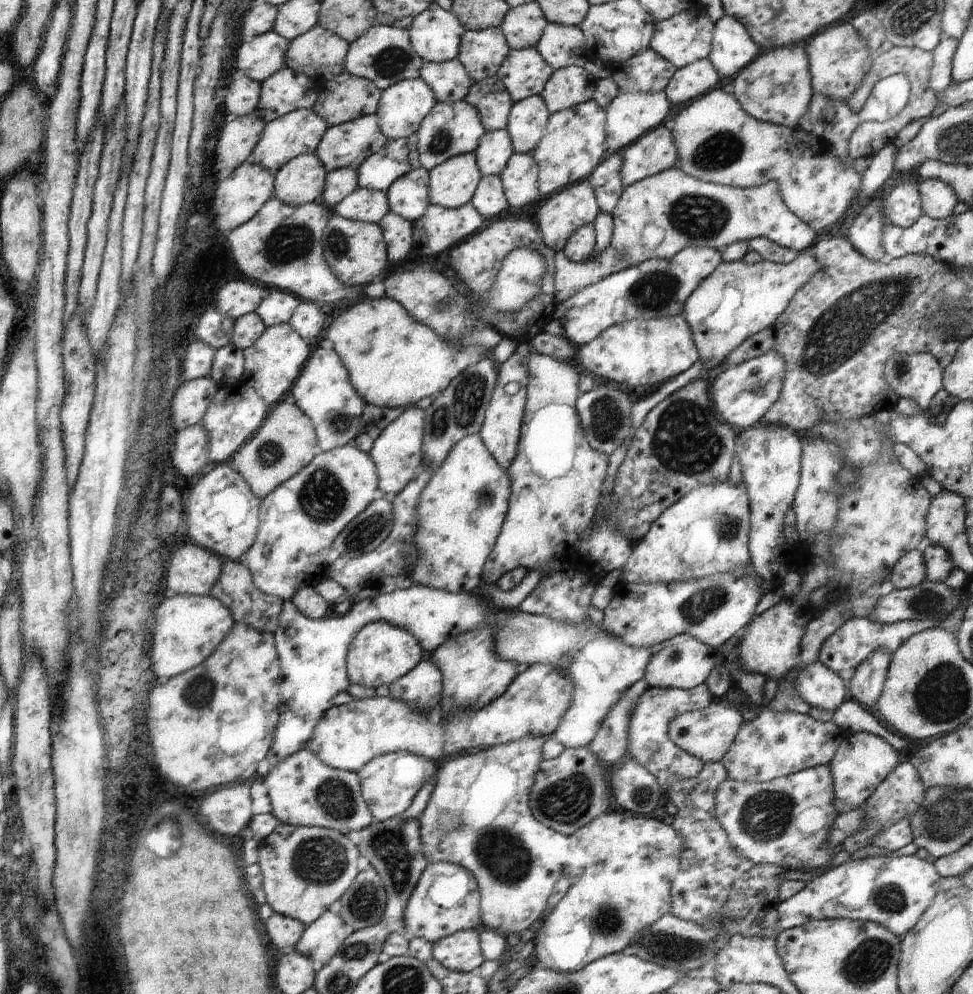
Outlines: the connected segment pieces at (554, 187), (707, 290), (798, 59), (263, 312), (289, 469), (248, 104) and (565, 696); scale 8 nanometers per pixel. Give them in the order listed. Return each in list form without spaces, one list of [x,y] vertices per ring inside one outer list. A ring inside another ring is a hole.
[[[594,100],[549,116],[545,134],[531,153],[539,168],[537,185],[542,196],[553,195],[592,174],[608,150],[606,121],[605,109]]]
[[[808,250],[798,253],[791,263],[786,264],[764,260],[754,264],[722,261],[686,299],[680,312],[690,325],[703,366],[710,369],[722,363],[748,337],[772,327],[786,310],[794,293],[820,269],[817,259]]]
[[[801,44],[775,48],[739,70],[734,86],[729,89],[750,116],[780,126],[794,127],[806,112],[814,94],[808,55]]]
[[[270,288],[268,296],[262,299],[255,313],[267,327],[288,323],[301,301],[301,297],[292,293]]]
[[[282,399],[270,406],[262,426],[231,456],[229,462],[244,477],[254,496],[263,499],[322,452],[307,414]]]
[[[248,77],[238,78],[228,84],[230,96],[228,100],[220,102],[226,113],[236,114],[237,117],[256,113],[259,101],[259,88],[261,83],[250,80]]]
[[[534,663],[527,668],[522,668],[508,685],[506,692],[500,698],[494,699],[479,711],[459,711],[453,717],[441,719],[438,724],[430,722],[430,715],[411,711],[409,706],[402,701],[393,699],[390,695],[381,697],[375,695],[367,699],[352,699],[345,705],[326,709],[322,718],[317,720],[312,736],[308,739],[304,749],[317,755],[325,764],[335,769],[356,771],[362,768],[374,757],[408,751],[418,756],[426,757],[433,762],[460,756],[465,752],[506,744],[530,737],[550,737],[560,726],[564,713],[570,708],[573,697],[573,680],[570,674],[564,674],[552,663]]]

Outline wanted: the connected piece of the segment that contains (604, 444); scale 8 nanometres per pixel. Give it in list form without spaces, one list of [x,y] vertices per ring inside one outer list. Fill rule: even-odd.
[[[608,386],[596,388],[594,392],[588,391],[580,394],[576,399],[575,407],[588,444],[607,457],[612,454],[630,432],[633,423],[630,414],[631,406],[632,402],[630,402],[628,394],[614,390],[614,388],[608,388]]]

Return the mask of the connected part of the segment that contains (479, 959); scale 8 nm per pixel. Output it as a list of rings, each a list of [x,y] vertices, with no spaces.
[[[476,929],[460,931],[433,944],[434,958],[448,970],[467,973],[485,961]]]

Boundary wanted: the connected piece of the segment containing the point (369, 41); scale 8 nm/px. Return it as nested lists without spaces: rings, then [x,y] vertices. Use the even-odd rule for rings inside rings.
[[[374,24],[358,40],[349,45],[345,71],[371,80],[381,91],[401,80],[420,77],[423,60],[410,44],[409,29]]]

